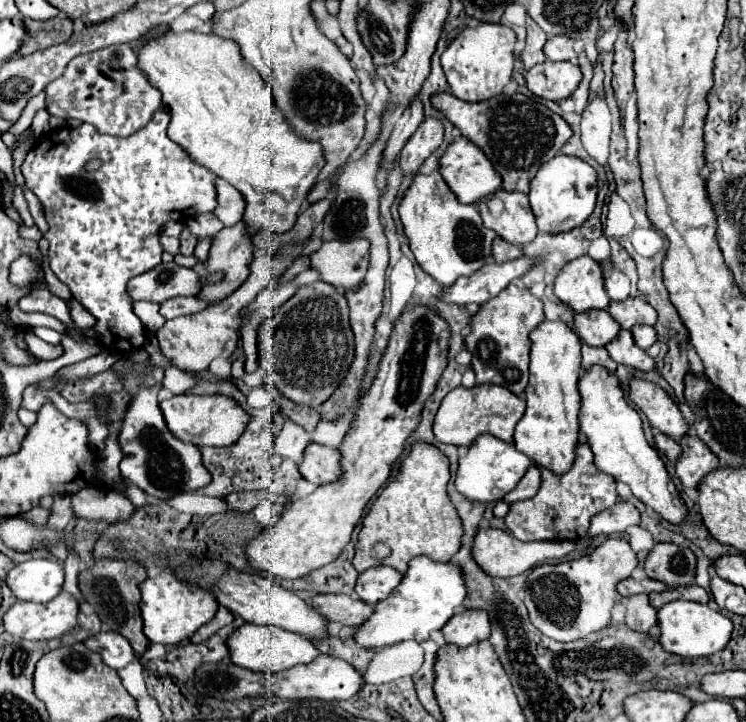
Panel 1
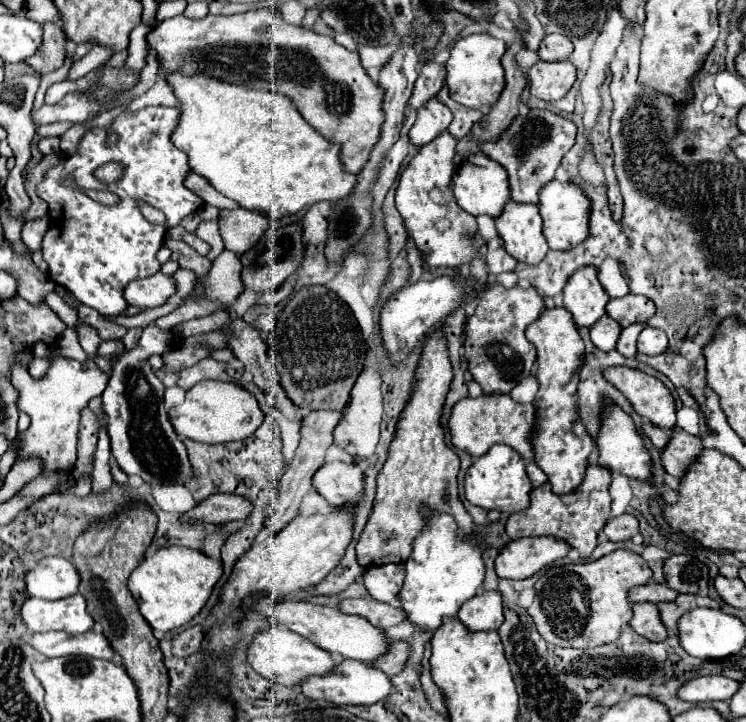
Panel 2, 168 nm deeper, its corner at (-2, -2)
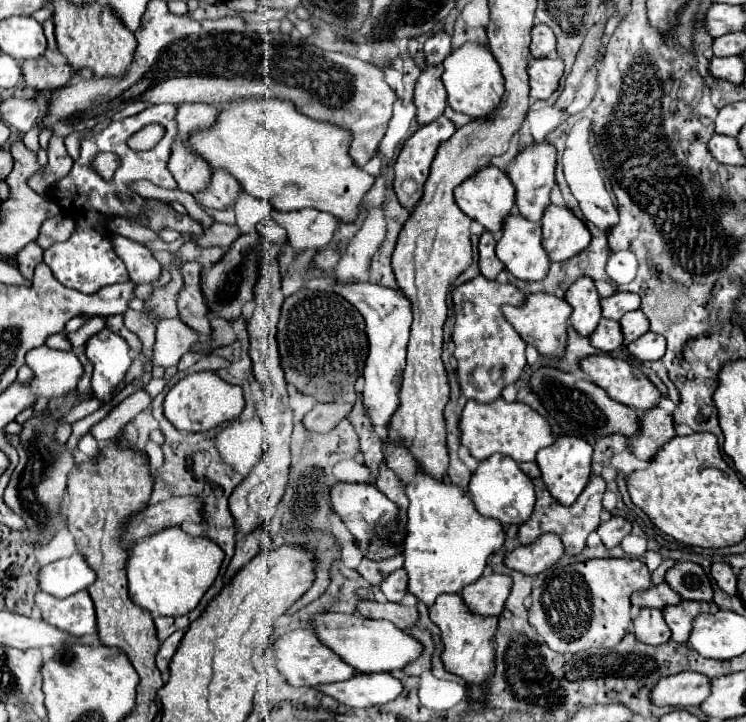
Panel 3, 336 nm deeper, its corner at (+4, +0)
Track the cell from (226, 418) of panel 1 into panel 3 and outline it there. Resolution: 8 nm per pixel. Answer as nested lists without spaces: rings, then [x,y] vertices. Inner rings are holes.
[[[209,370],[187,374],[177,384],[173,384],[165,396],[165,416],[173,426],[177,426],[177,430],[185,430],[185,432],[201,432],[215,428],[225,420],[235,420],[239,418],[243,408],[245,408],[245,400],[241,386],[221,380],[215,372]]]

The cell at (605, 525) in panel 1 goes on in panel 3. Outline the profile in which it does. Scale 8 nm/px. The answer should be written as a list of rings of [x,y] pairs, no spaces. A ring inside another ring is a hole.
[[[613,516],[611,520],[607,522],[601,522],[599,528],[597,528],[597,534],[601,536],[603,544],[607,548],[615,548],[621,544],[621,540],[631,532],[631,524],[629,520],[621,518],[621,516]]]

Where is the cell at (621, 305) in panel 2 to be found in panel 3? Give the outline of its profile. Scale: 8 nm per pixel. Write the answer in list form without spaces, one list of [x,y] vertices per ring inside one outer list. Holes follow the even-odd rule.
[[[615,292],[613,296],[601,300],[601,308],[603,308],[605,318],[619,320],[625,312],[639,308],[639,296],[631,292]]]

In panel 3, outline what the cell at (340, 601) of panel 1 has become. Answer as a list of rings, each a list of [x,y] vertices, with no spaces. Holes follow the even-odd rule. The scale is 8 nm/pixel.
[[[361,602],[359,612],[367,618],[373,618],[373,620],[391,620],[401,630],[409,630],[419,620],[417,608],[407,608],[403,604],[393,604],[393,602],[385,602],[385,604]]]

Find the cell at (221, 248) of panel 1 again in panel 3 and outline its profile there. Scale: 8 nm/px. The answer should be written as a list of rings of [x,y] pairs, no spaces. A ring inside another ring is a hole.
[[[217,168],[211,172],[211,182],[205,190],[195,192],[195,200],[201,206],[211,206],[211,208],[225,208],[225,206],[233,206],[237,202],[239,196],[239,182],[223,168]]]

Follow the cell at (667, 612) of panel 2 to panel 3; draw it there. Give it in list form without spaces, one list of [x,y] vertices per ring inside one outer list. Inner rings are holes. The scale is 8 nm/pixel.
[[[683,600],[677,606],[667,606],[663,610],[663,616],[665,616],[667,626],[671,628],[671,634],[673,634],[671,640],[675,640],[679,644],[685,644],[691,636],[693,620],[703,612],[715,614],[717,606],[715,604],[705,604],[705,602],[691,602],[691,600]]]

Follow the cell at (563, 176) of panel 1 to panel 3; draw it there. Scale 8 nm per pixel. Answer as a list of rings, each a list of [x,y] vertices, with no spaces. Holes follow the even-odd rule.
[[[549,206],[541,218],[543,246],[553,262],[563,262],[583,252],[591,242],[591,232],[569,208]]]

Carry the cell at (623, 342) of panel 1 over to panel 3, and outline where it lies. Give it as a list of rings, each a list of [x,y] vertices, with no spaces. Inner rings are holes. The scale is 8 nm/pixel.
[[[633,310],[629,314],[625,314],[621,320],[621,328],[625,334],[625,344],[637,340],[639,336],[643,336],[645,332],[649,332],[649,320],[641,310]]]

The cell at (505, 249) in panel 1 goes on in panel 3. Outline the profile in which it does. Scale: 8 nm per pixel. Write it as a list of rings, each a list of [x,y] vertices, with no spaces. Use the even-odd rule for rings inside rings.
[[[483,232],[479,238],[479,268],[481,274],[489,280],[495,280],[495,276],[505,268],[499,258],[495,256],[495,236],[491,232]]]

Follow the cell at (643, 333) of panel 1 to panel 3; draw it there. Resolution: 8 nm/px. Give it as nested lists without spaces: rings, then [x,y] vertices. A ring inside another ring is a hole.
[[[649,332],[649,334],[643,334],[641,338],[637,338],[635,342],[629,342],[627,350],[639,360],[653,362],[653,360],[663,358],[663,354],[665,354],[665,338],[655,334],[655,332]]]

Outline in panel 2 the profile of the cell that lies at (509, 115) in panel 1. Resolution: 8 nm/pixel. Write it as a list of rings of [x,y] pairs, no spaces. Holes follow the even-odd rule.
[[[523,108],[519,116],[509,124],[509,128],[495,142],[481,142],[479,150],[491,160],[499,162],[509,174],[511,198],[515,202],[539,202],[539,190],[555,176],[555,170],[567,150],[575,144],[577,126],[555,112],[541,108]]]

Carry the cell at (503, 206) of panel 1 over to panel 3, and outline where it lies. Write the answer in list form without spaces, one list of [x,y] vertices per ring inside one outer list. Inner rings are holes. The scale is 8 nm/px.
[[[509,216],[503,224],[503,236],[497,242],[497,258],[505,264],[505,268],[519,280],[539,282],[549,272],[549,256],[541,244],[541,224],[529,222],[521,216]]]

